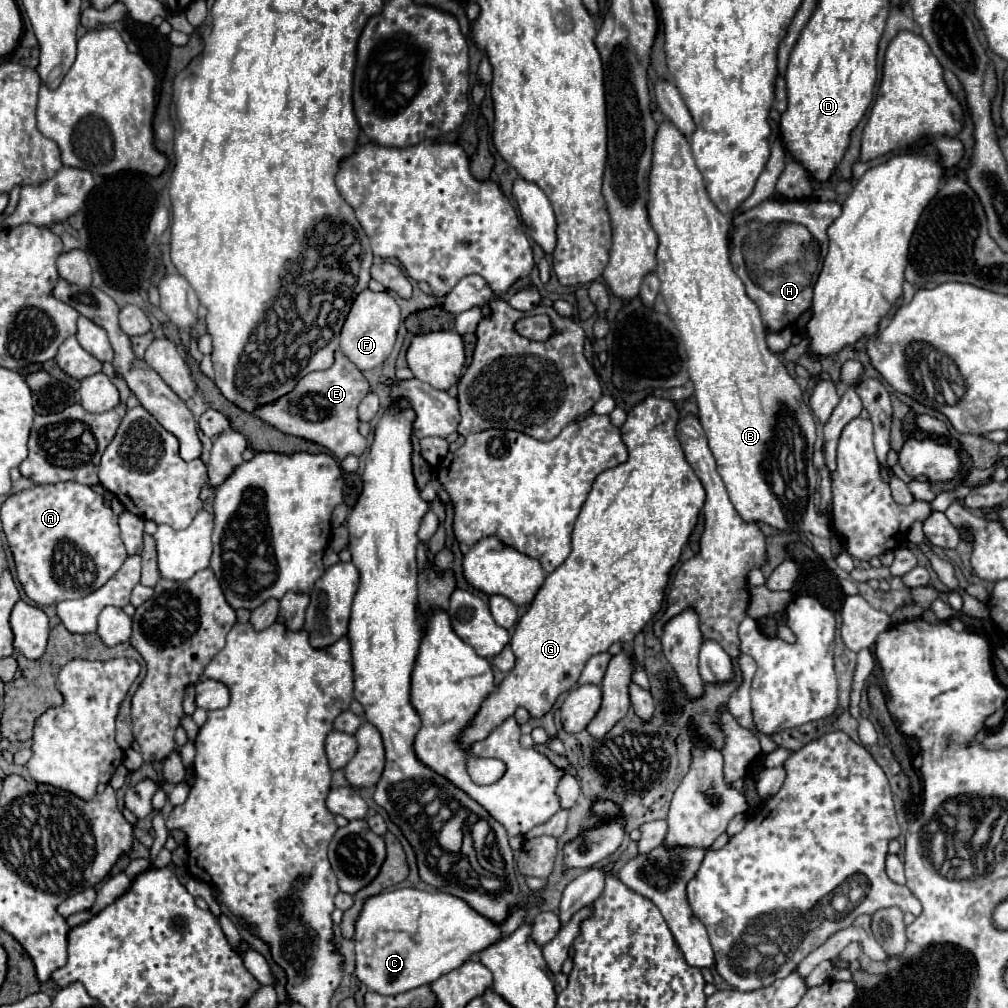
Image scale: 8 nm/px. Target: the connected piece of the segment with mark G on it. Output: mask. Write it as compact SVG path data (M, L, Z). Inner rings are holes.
M647 396L627 414L625 424L621 426L621 438L627 446L629 458L615 468L603 470L595 478L593 488L581 508L581 520L577 520L573 528L573 550L569 558L545 578L533 604L517 622L509 644L517 664L501 682L497 692L483 702L473 724L465 730L465 746L483 740L507 716L513 716L517 706L527 708L535 718L549 712L557 696L577 684L591 656L607 652L613 642L629 646L635 634L659 612L671 568L679 562L681 550L687 544L697 524L697 516L705 504L703 484L685 460L679 444L675 432L677 420L679 410L675 404L655 396Z

